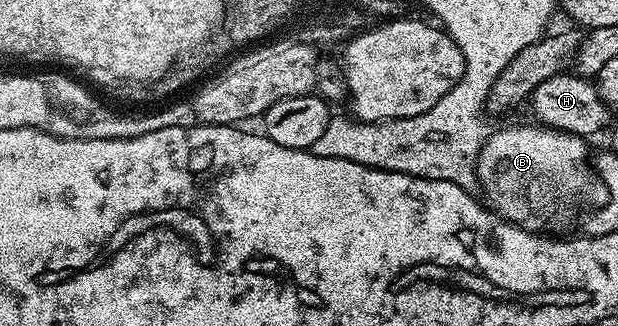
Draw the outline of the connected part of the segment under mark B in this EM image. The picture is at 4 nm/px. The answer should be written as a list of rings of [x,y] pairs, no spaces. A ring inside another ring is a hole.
[[[516,125],[513,129],[493,132],[481,147],[476,160],[476,179],[479,188],[484,188],[483,200],[487,208],[495,216],[533,233],[560,235],[575,219],[576,196],[588,185],[588,153],[584,150],[586,141],[572,133],[532,125]]]

